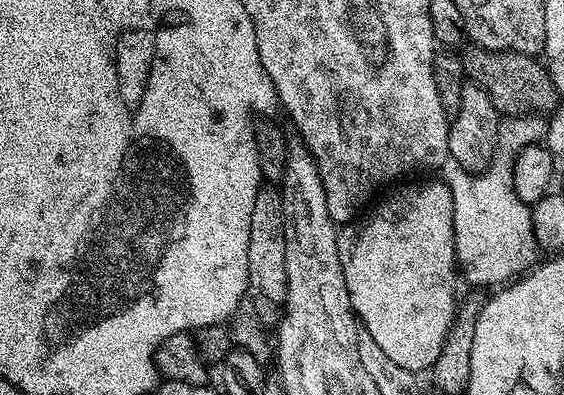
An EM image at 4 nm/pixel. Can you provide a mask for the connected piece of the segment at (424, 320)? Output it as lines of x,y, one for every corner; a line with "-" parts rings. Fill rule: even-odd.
436,180
436,182
416,182
413,186
404,186
401,190
394,191
385,202
378,202
363,216
357,216
352,221
343,223
336,235
338,260
342,260
342,276
346,280
346,292
350,292
352,313
356,315
362,329
370,332
370,336
374,336
374,341
378,343
378,348
382,348
382,352
386,352
386,356
390,356
390,360
394,360
394,364
398,364
398,368
421,372
420,370
426,369
427,366
428,369
435,367
438,356
444,347
448,330
452,327
452,320
456,317
456,307
458,305
455,286
456,278
458,282
458,267
456,264
456,249
452,239
454,204
450,196
450,188
442,180

